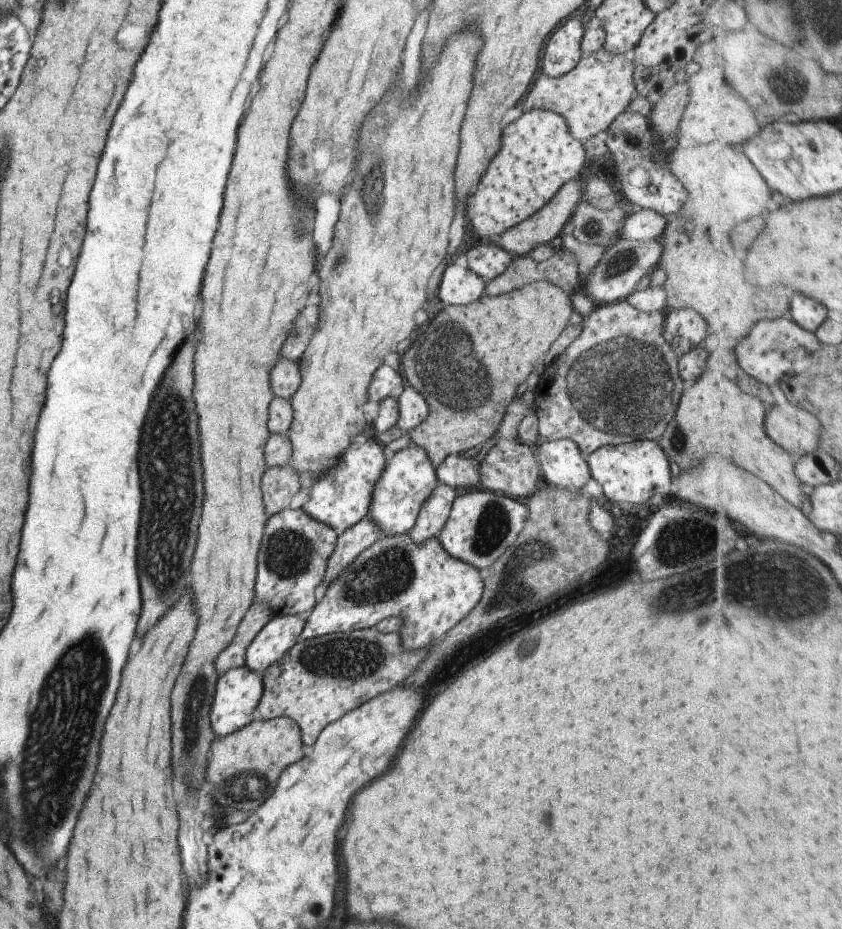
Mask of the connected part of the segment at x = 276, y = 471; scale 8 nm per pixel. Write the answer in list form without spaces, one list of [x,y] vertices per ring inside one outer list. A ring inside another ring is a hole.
[[[290,465],[281,468],[269,468],[261,476],[261,496],[265,514],[271,516],[289,506],[289,500],[299,490],[301,481]]]

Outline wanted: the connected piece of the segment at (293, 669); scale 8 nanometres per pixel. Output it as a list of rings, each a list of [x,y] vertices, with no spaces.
[[[374,626],[301,639],[287,650],[281,660],[271,664],[261,675],[263,690],[256,708],[259,718],[273,720],[286,716],[297,725],[301,742],[313,744],[323,728],[339,720],[345,712],[361,706],[363,702],[371,700],[373,696],[381,694],[381,692],[391,690],[395,684],[400,685],[415,668],[419,668],[419,664],[427,656],[427,650],[433,645],[429,644],[425,648],[411,651],[405,650],[401,646],[398,633],[383,634],[377,632]]]

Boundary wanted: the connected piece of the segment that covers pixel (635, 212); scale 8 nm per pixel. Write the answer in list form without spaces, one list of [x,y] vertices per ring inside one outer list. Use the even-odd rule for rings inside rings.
[[[631,209],[621,224],[618,240],[643,240],[659,239],[665,230],[666,217],[649,209]]]

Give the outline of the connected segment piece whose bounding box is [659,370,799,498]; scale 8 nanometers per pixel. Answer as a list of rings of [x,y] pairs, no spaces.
[[[705,370],[701,378],[683,390],[677,412],[660,436],[659,446],[668,462],[675,462],[680,470],[695,466],[711,452],[731,450],[733,464],[759,476],[787,498],[787,482],[799,482],[795,472],[797,458],[769,436],[765,428],[765,410],[762,400],[741,392],[735,381],[725,374],[717,376]]]

